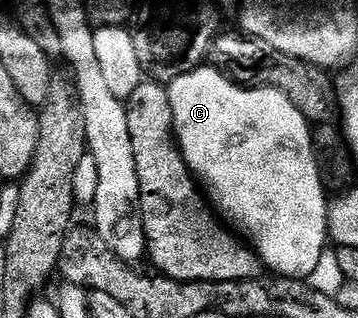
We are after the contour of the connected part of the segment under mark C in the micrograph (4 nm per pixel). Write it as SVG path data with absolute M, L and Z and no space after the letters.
M204 64L173 80L167 91L169 104L173 104L175 140L179 150L218 217L240 239L249 243L268 271L284 278L310 279L310 274L323 262L323 249L329 246L329 197L323 191L325 179L312 142L312 123L293 108L289 96L277 92L272 86L240 86L222 69L211 64Z

